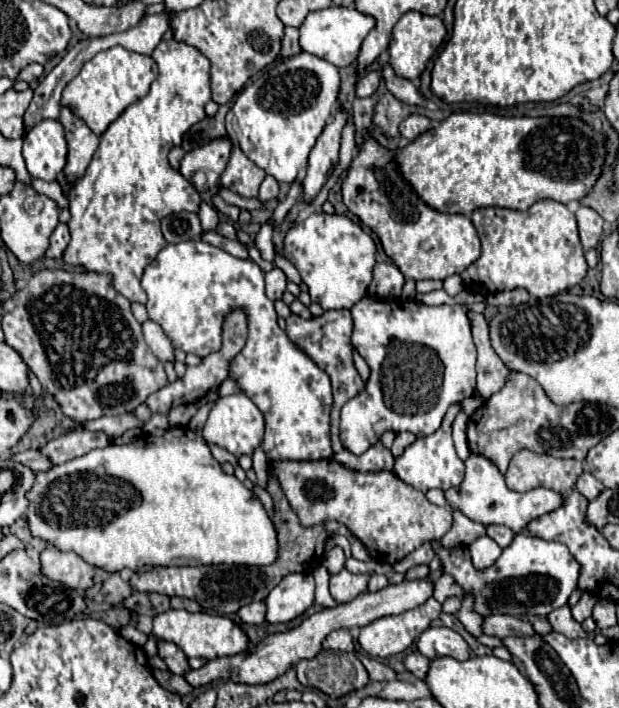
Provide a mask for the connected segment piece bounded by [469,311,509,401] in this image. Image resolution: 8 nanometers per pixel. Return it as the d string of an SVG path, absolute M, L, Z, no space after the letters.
M471 313L473 319L473 339L477 345L477 389L475 395L485 401L489 399L495 391L499 391L509 375L509 369L503 365L495 349L491 347L489 339L489 327L483 315Z

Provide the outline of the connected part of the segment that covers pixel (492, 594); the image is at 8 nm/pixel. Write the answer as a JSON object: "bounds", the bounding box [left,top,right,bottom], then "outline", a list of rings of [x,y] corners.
{"bounds":[433,533,581,615],"outline":[[[525,533],[515,535],[511,547],[503,549],[497,563],[487,571],[477,571],[473,567],[467,547],[445,549],[437,541],[433,541],[433,547],[435,553],[443,559],[443,571],[453,575],[465,593],[475,593],[475,611],[481,615],[549,615],[553,609],[567,603],[569,595],[573,589],[577,589],[579,583],[581,565],[575,561],[565,543],[527,537]]]}

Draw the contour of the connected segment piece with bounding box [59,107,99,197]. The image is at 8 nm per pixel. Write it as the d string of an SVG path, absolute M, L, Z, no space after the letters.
M67 107L61 109L59 121L63 123L65 131L67 131L67 143L69 143L69 153L67 153L67 165L63 169L63 173L59 175L59 185L63 189L63 195L67 197L71 191L71 185L83 177L83 173L87 171L93 153L99 147L99 137L75 115L71 115L71 111L67 111Z

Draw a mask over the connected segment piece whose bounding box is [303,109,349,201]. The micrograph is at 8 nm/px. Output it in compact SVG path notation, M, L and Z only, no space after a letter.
M339 109L333 115L333 121L329 121L327 127L323 129L323 135L319 135L319 139L309 155L307 175L303 179L303 195L307 195L307 199L311 199L311 201L321 191L329 173L333 171L333 165L337 163L341 133L343 133L343 127L347 125L347 121L349 121L349 113L345 109Z

